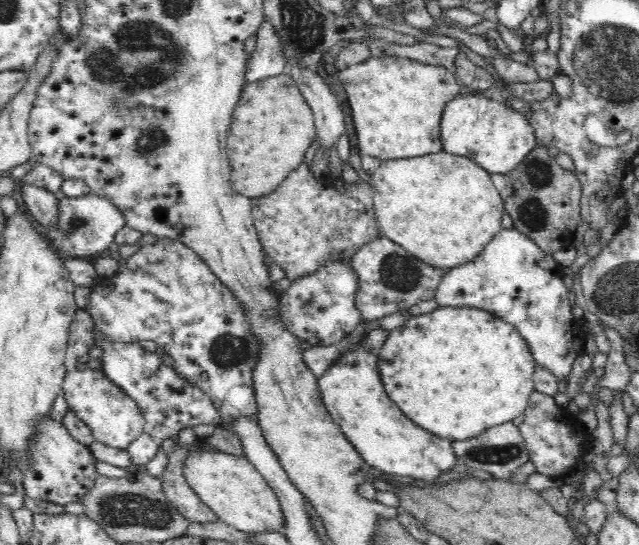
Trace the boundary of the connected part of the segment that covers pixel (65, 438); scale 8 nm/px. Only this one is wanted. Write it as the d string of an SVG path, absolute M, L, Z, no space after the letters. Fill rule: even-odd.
M53 419L44 420L38 428L36 442L32 446L32 466L29 467L24 489L26 496L36 501L54 502L66 506L86 498L98 480L98 460L92 450L70 436L63 424Z

